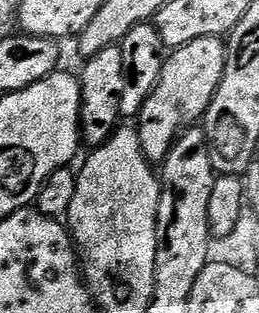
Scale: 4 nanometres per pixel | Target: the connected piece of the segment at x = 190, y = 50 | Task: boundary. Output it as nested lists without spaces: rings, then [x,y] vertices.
[[[221,36],[198,37],[190,45],[175,48],[165,58],[160,80],[152,91],[152,96],[142,105],[138,116],[140,148],[150,161],[162,161],[176,144],[178,136],[191,128],[195,121],[203,120],[210,101],[218,89],[226,69],[228,48]]]

